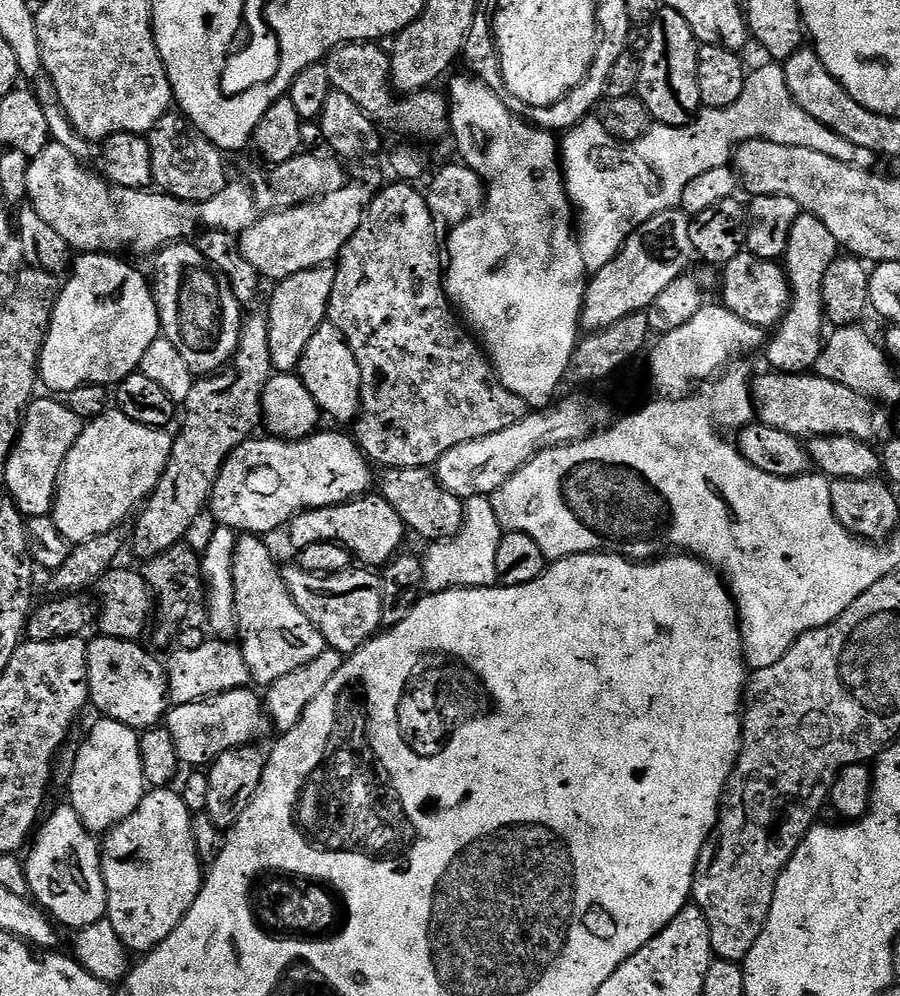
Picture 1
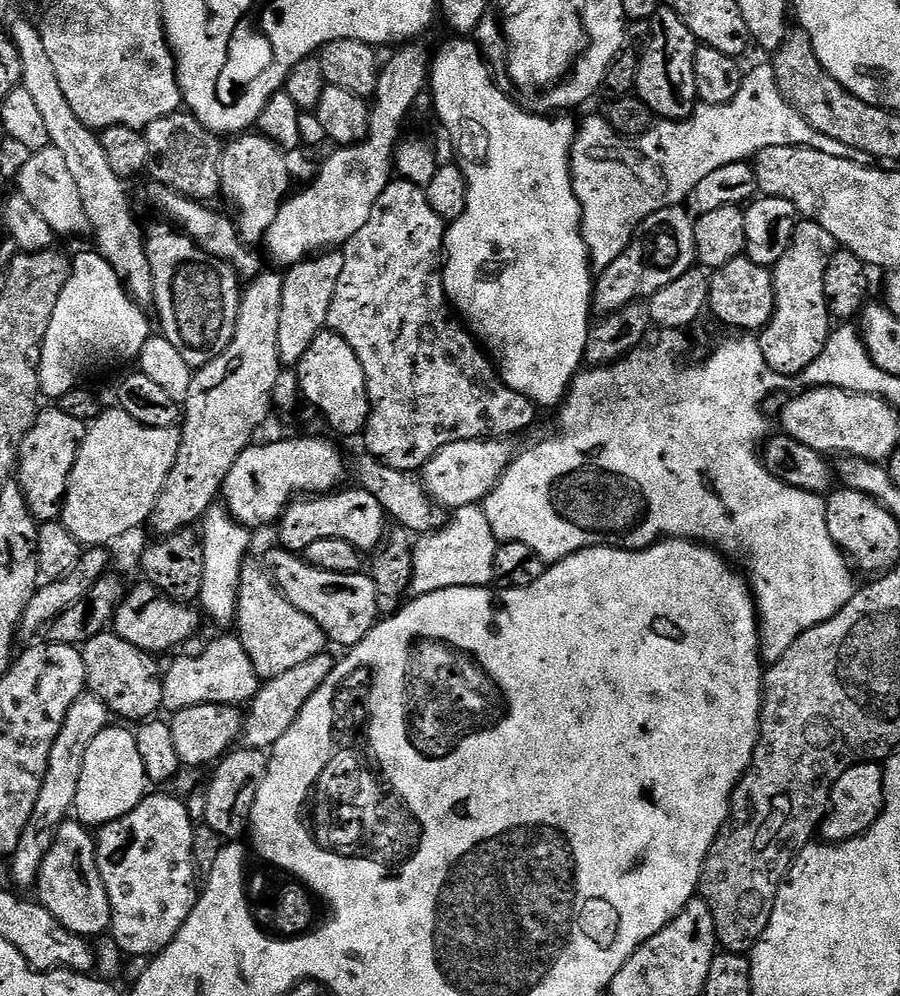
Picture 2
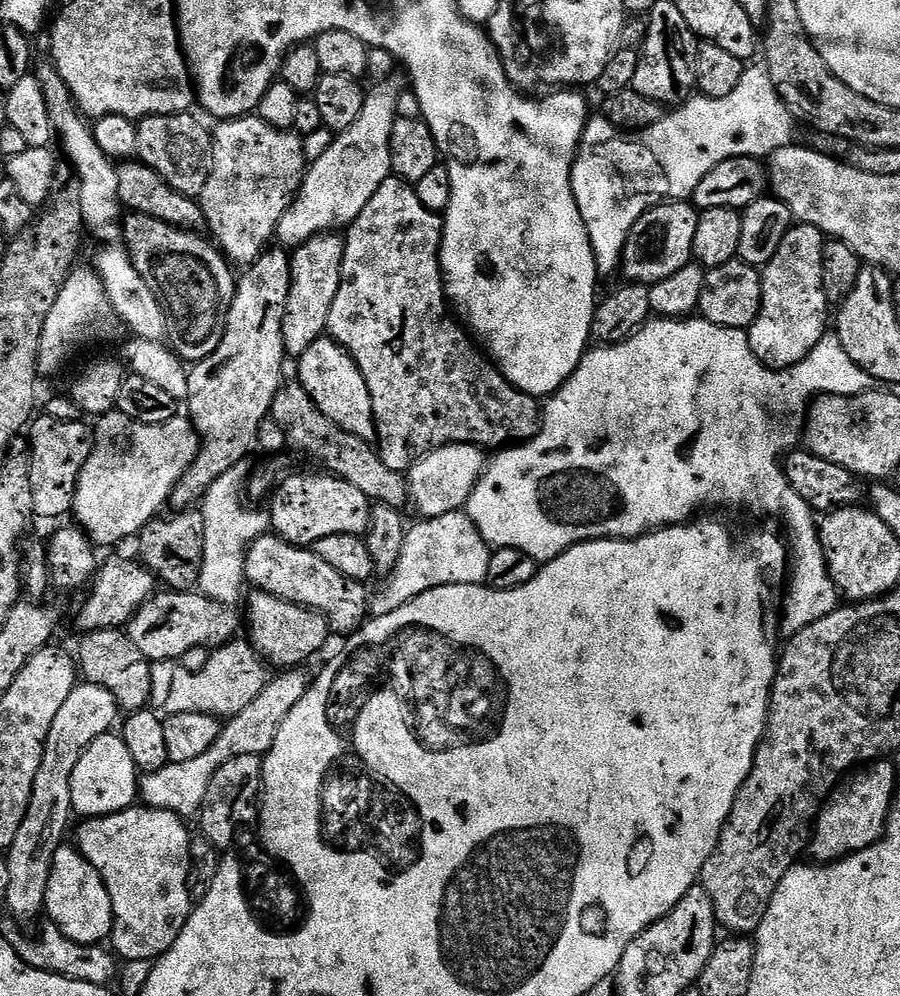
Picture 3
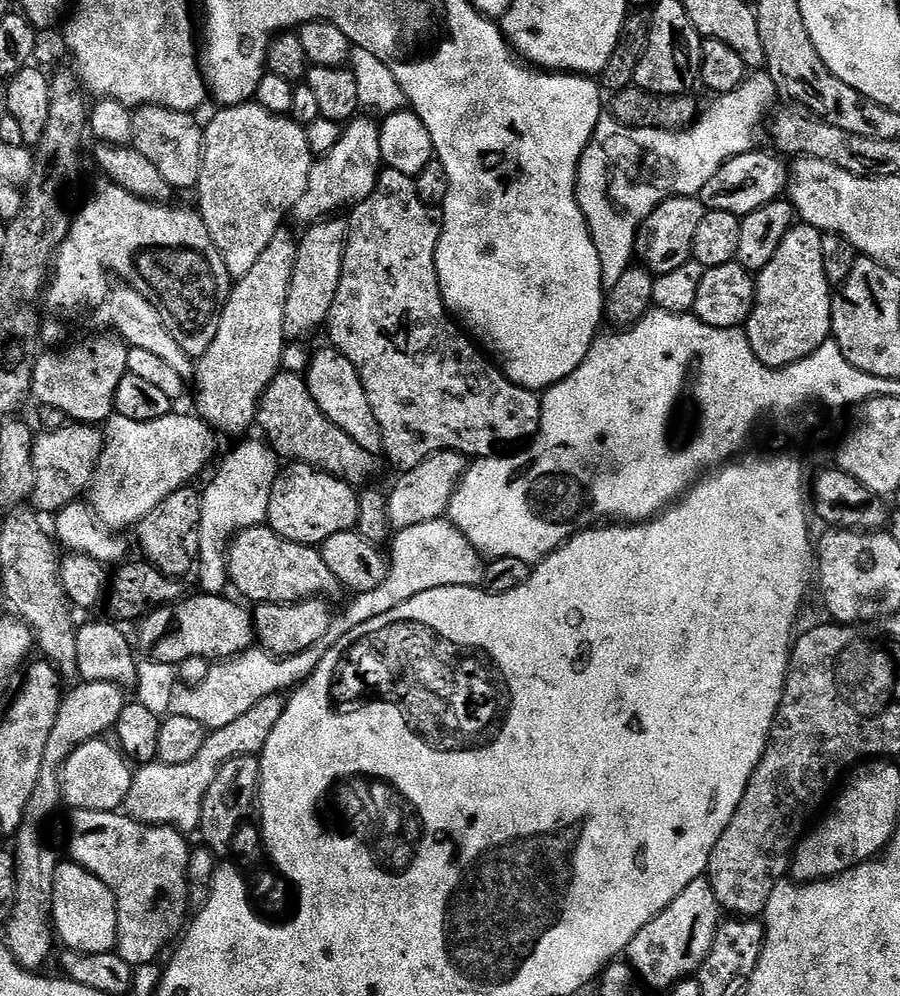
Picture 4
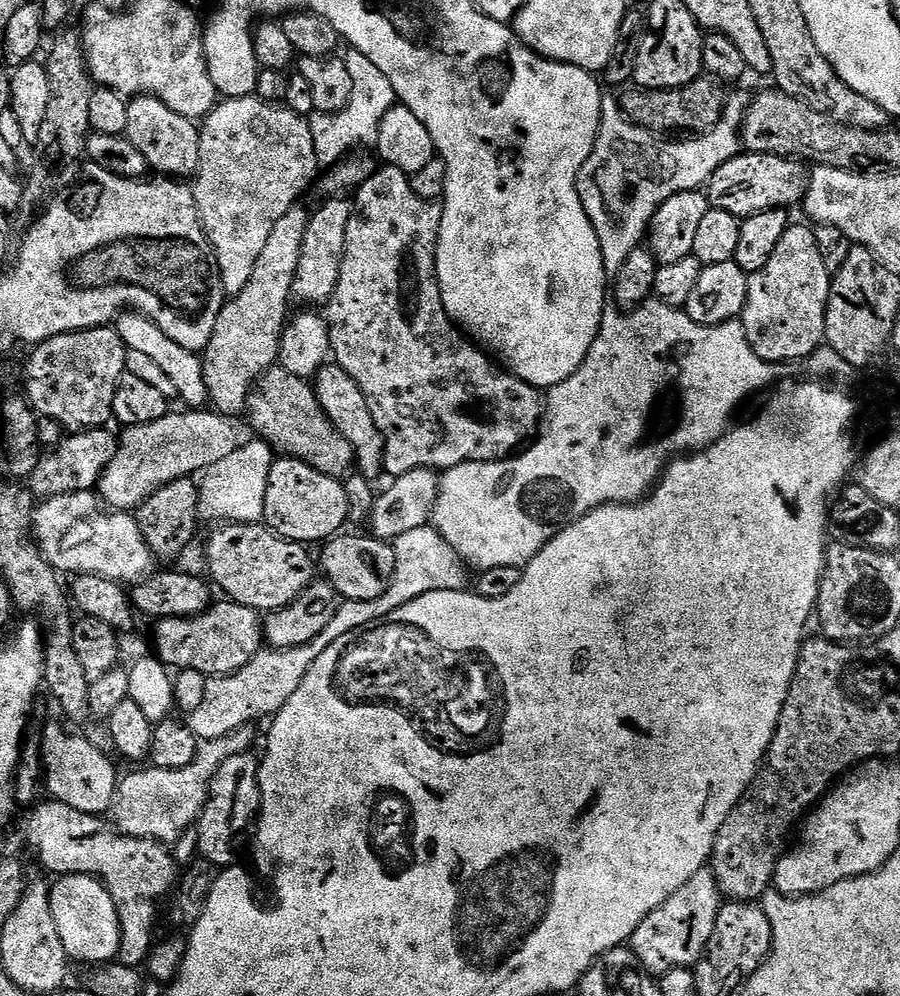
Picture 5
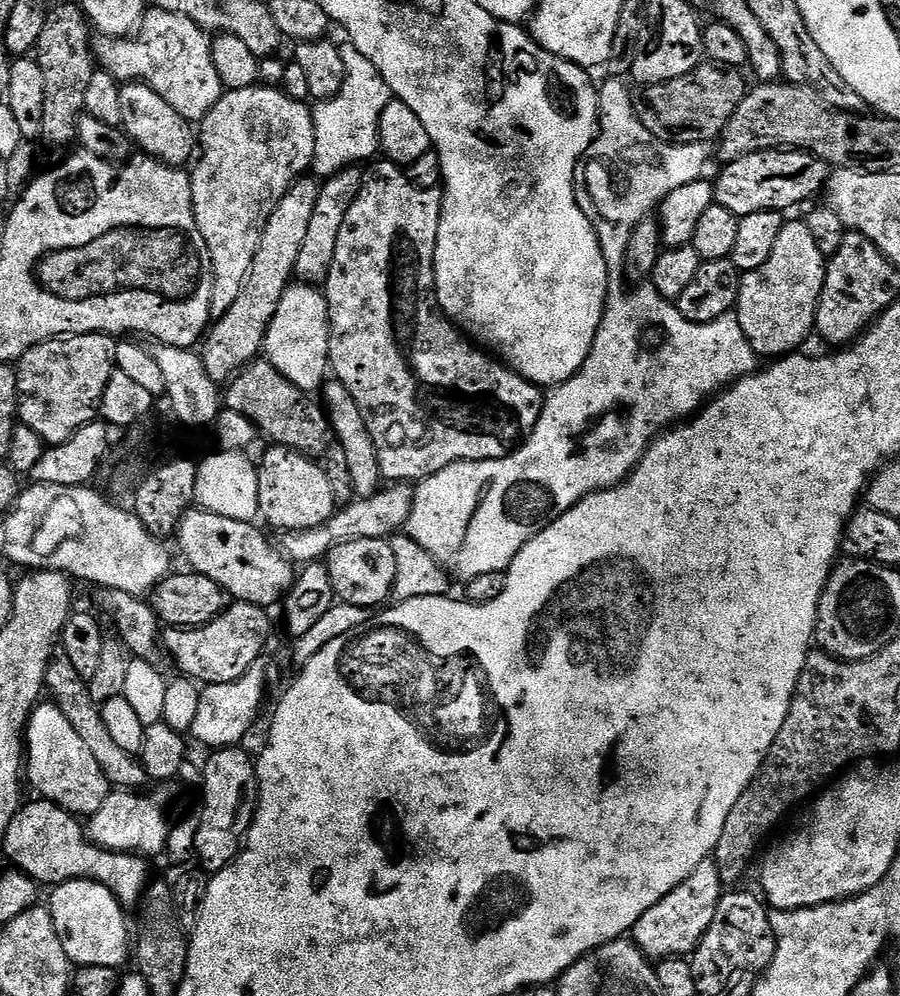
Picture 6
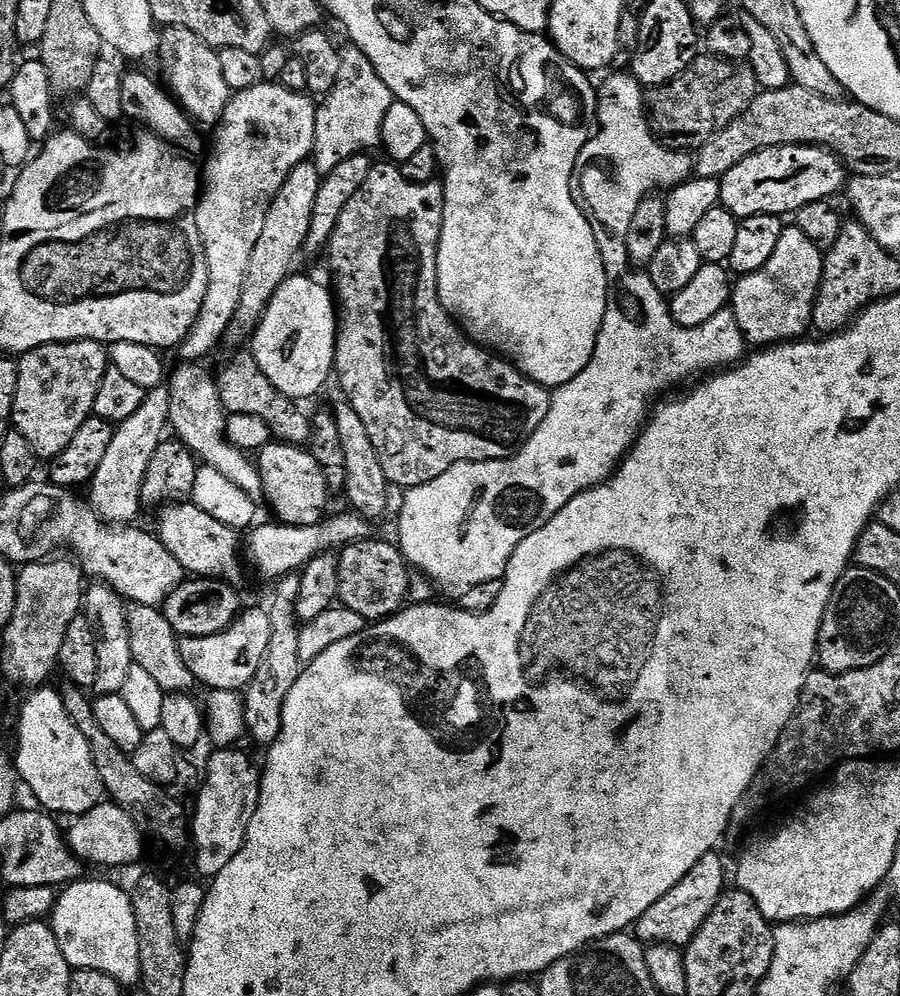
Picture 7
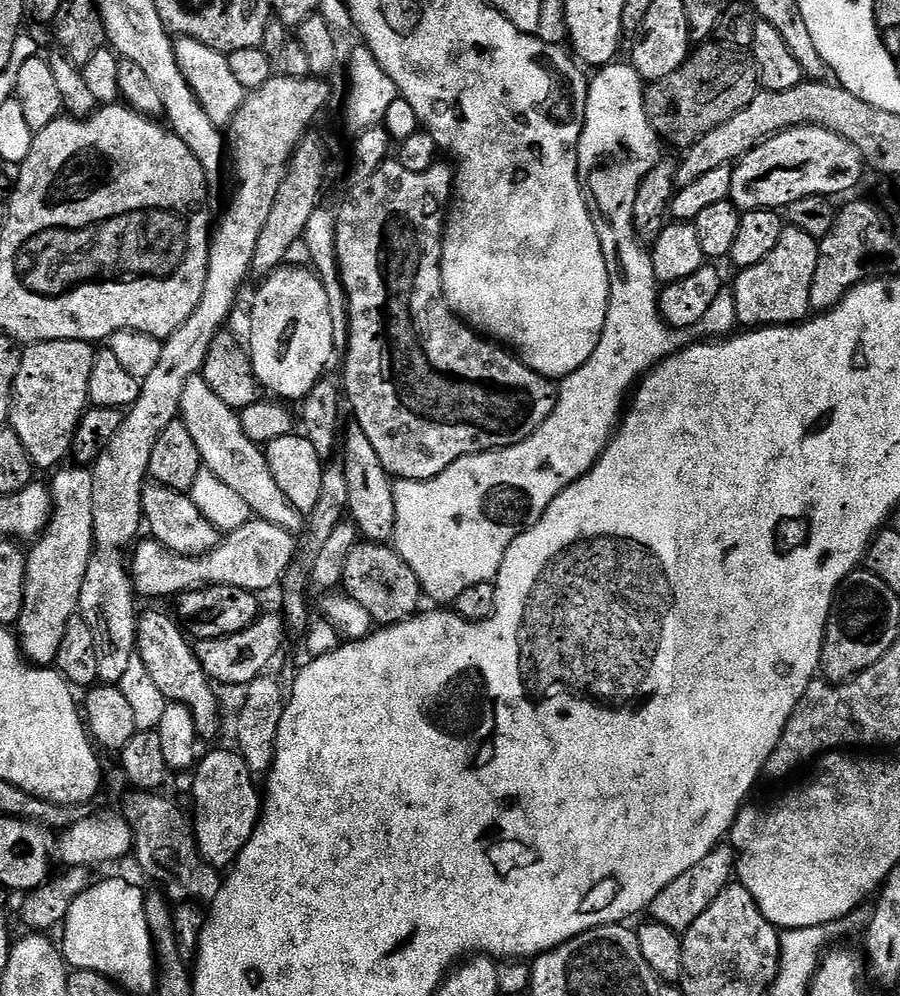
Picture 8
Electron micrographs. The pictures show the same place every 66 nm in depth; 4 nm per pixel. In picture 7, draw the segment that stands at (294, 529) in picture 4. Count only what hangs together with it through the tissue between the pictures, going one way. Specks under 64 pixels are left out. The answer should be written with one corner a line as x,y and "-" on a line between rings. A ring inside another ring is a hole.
283,442
267,444
258,453
258,467
263,499
268,499
268,504
276,515
273,517
279,523
301,528
314,526
325,519
330,499
326,474
322,474
322,466
314,462
307,447

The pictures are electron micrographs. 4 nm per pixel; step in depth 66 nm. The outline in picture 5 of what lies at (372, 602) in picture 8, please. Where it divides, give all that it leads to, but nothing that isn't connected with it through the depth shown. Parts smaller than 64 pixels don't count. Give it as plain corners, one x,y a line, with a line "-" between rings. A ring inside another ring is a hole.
337,534
323,541
318,552
318,568
323,579
334,586
337,597
345,600
373,600
388,589
394,578
396,550
389,541
377,540
371,534
344,536

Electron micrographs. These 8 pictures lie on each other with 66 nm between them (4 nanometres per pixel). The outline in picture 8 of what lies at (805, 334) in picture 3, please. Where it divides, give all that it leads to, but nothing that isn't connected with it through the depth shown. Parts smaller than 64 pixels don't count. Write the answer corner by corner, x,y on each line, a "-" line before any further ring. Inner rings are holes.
788,226
785,227
782,238
778,238
778,246
774,246
774,251
770,254
766,254
766,258
762,258
762,262
758,262
758,266
753,268
746,268
735,273
736,285
732,288
732,300
736,303
736,309
734,309
734,315
741,325
745,329
755,330
758,328
778,328
786,324
799,324
809,319
812,312
812,303
810,302
810,286
814,286
814,270
818,270
818,250
820,245
816,239
810,234
806,234
802,230

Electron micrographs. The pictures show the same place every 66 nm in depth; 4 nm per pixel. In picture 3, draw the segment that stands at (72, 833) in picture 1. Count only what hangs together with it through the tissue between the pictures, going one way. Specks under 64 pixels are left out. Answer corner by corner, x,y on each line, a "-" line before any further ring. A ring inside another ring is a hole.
61,846
54,854
54,866
50,870
50,886
46,886
46,916
57,924
70,938
79,944
104,944
112,935
112,903
110,894
94,866
75,846

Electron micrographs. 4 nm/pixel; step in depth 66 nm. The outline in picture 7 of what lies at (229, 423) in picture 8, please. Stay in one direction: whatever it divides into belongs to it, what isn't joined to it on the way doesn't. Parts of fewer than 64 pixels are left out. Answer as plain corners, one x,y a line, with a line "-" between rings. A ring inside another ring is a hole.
184,362
179,366
181,368
174,369
172,377
170,372
167,377
169,380
166,380
166,387
170,394
168,423
171,431
191,452
196,453
207,467
226,474
226,478
230,478
230,482
234,482
247,496
259,497
262,493
259,467
249,453
235,448
228,441
228,422
213,373
211,371
208,373
203,368
205,365
200,362

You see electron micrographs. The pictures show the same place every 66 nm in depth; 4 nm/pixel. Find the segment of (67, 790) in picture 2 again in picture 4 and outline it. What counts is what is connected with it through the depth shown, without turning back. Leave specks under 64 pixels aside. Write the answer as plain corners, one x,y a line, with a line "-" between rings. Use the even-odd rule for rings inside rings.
80,682
74,692
69,691
58,710
58,718
54,722
54,730
50,730
50,738
46,742
46,754
42,754
42,770
38,773
38,783
34,785
34,794
30,798
30,806
26,806
26,814
22,818
21,826
14,837
14,855
16,857
16,889
14,890
14,906
10,910
6,921
8,937
6,943
12,956
26,969
40,970
44,963
52,956
52,940
54,944
54,925
52,922
52,895
54,894
54,874
57,866
62,862
61,857
56,857
54,849
48,845
44,837
44,827
48,819
55,814
64,804
64,787
60,775
64,773
64,763
74,754
78,746
91,740
101,739
105,734
111,733
118,722
118,714
122,714
126,703
125,689
110,682

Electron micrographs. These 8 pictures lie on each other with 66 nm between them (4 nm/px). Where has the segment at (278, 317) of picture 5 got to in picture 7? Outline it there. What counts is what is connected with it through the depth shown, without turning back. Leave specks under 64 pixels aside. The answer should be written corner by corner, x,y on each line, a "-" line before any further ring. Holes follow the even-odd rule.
312,162
299,164
292,171
290,178
278,190
274,202
270,206
270,214
266,214
266,222
262,226
262,235
250,253
250,267
246,269
246,282
242,282
242,302
238,302
238,314
234,314
230,332
234,337
252,334
256,330
271,298
278,291
278,286
293,275
296,255
304,250
306,234
310,234
310,217
314,215
314,201
318,198
318,186
322,175

